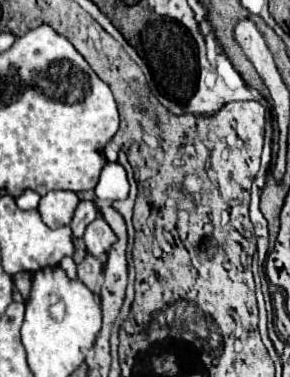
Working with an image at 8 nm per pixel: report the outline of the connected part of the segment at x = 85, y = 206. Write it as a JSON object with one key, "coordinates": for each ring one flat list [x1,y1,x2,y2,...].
{"coordinates":[[80,201,74,219,72,219,72,233,74,237,82,237,84,229,88,227,88,223,92,223,98,215,98,207,94,201]]}

